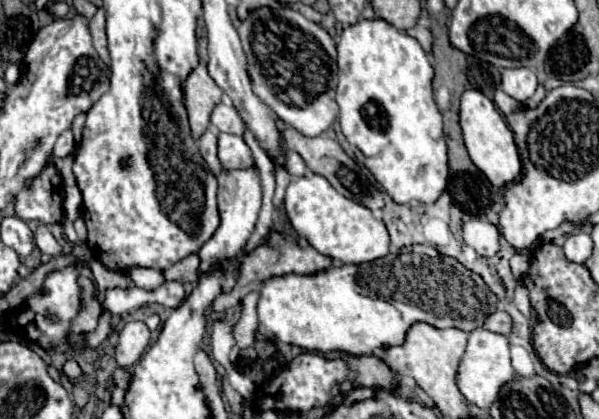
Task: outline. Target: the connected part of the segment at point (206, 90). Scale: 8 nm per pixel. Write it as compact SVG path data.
M199 26L199 66L189 74L189 78L183 84L185 92L185 106L189 114L191 134L197 140L207 128L209 128L209 116L213 112L213 106L221 102L221 88L213 82L213 78L207 74L207 36L205 26Z

